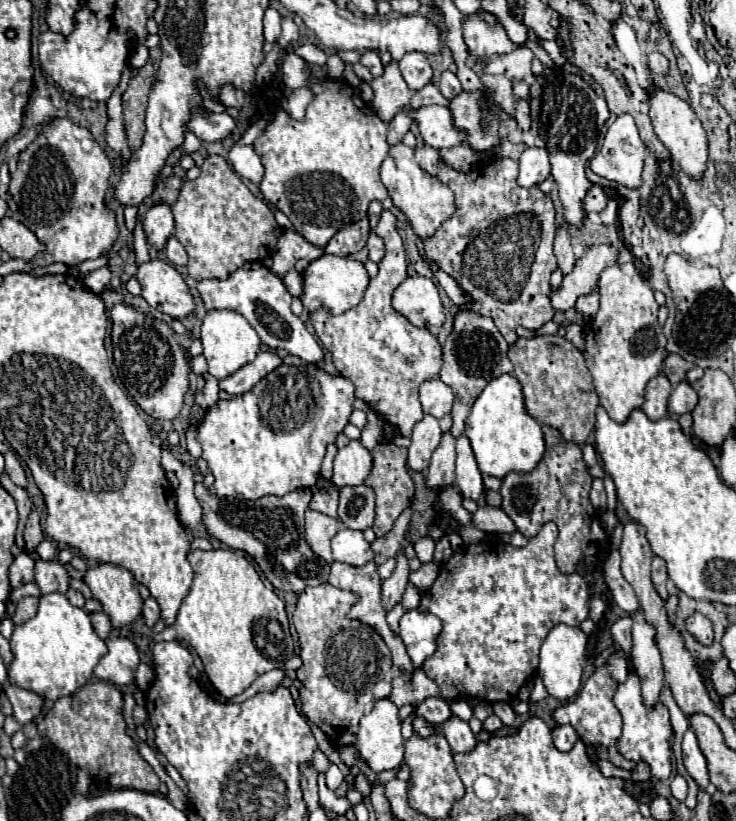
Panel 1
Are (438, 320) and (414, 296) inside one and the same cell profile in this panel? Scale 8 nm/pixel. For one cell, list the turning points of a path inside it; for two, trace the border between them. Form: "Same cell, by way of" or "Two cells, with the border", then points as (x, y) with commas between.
Same cell, by way of (421, 300)

